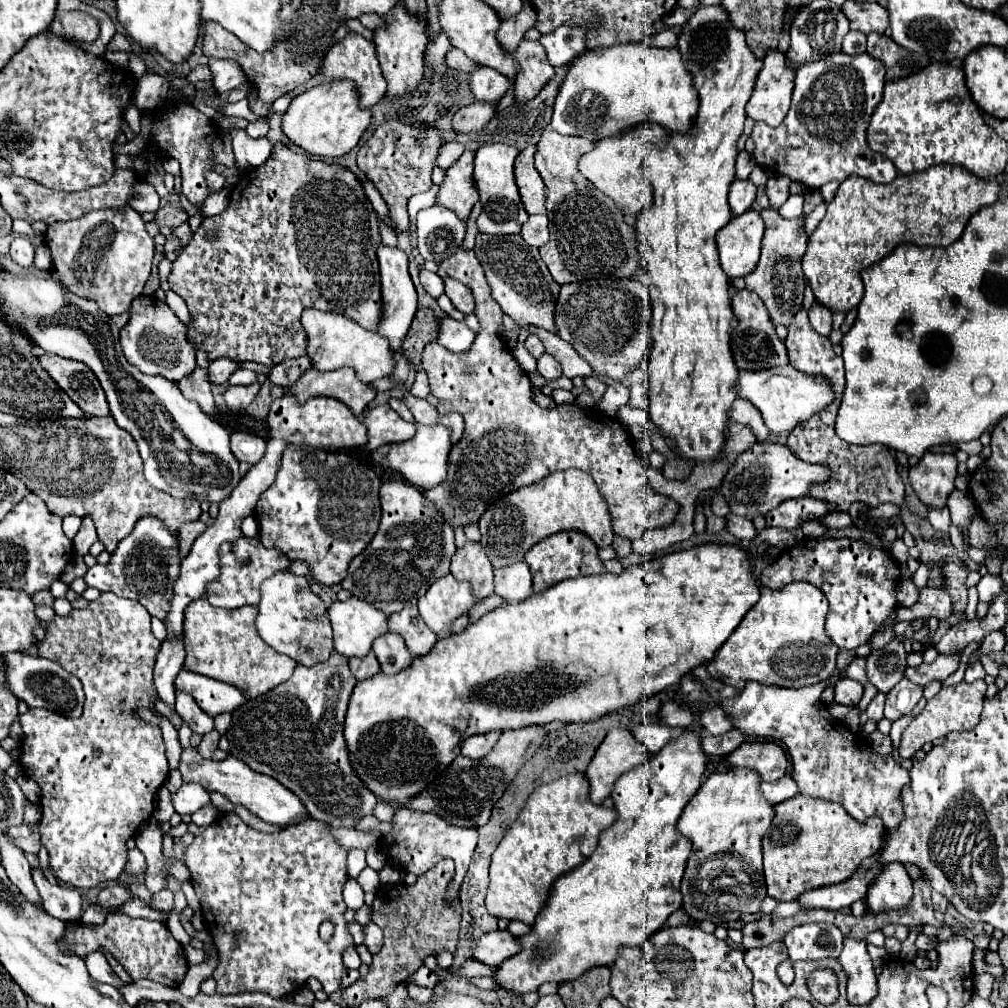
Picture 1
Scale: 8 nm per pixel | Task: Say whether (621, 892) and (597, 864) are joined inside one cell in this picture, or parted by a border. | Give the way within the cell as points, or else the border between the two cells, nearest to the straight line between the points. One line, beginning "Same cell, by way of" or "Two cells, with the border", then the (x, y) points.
Same cell, by way of (609, 866)

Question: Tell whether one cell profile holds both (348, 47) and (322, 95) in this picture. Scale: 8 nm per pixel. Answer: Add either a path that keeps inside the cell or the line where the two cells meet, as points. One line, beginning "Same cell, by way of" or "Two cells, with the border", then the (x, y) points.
Two cells, with the border (294, 96), (302, 95), (302, 93), (318, 87), (318, 85), (350, 80), (352, 83), (355, 83), (359, 97), (359, 106), (362, 109), (371, 109)

